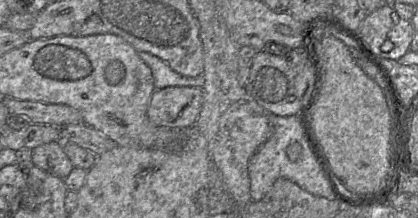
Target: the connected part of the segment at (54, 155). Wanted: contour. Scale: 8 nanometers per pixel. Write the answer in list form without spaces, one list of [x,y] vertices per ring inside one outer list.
[[[53,141],[33,149],[32,163],[40,169],[65,179],[74,168],[62,141]]]

